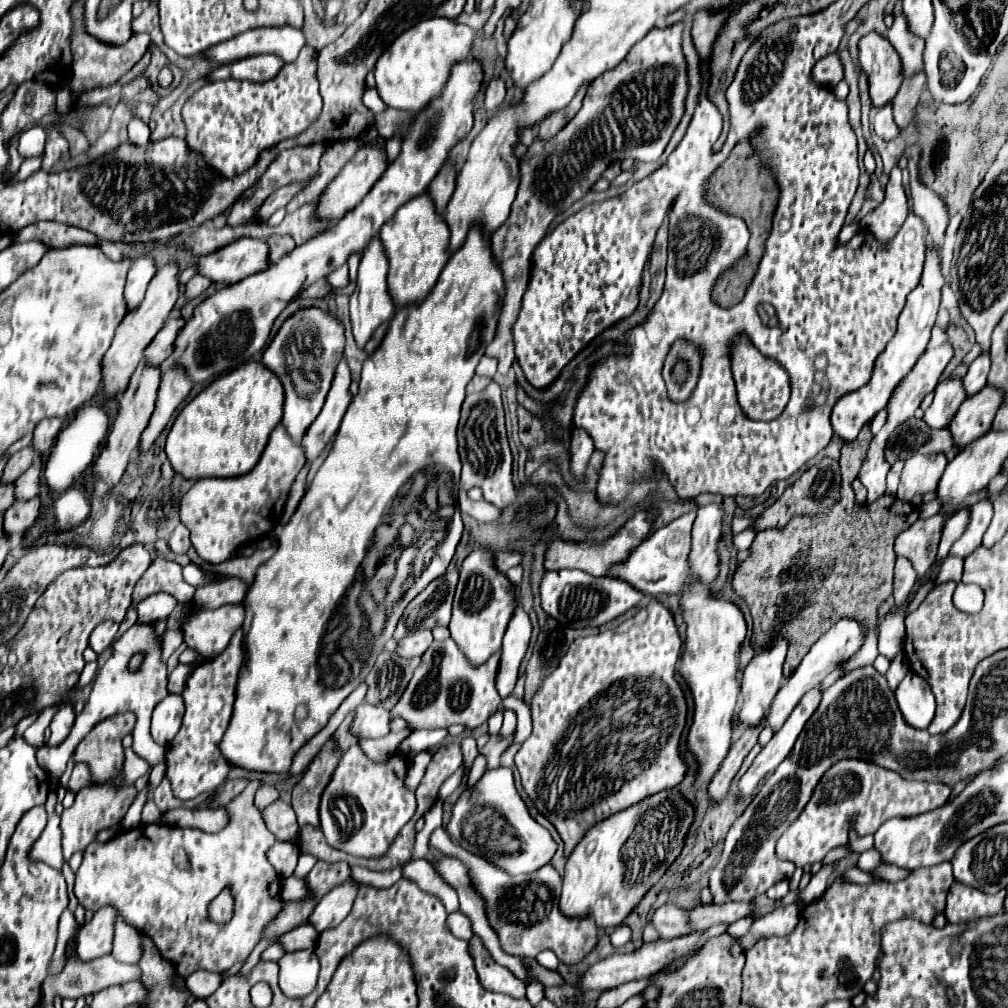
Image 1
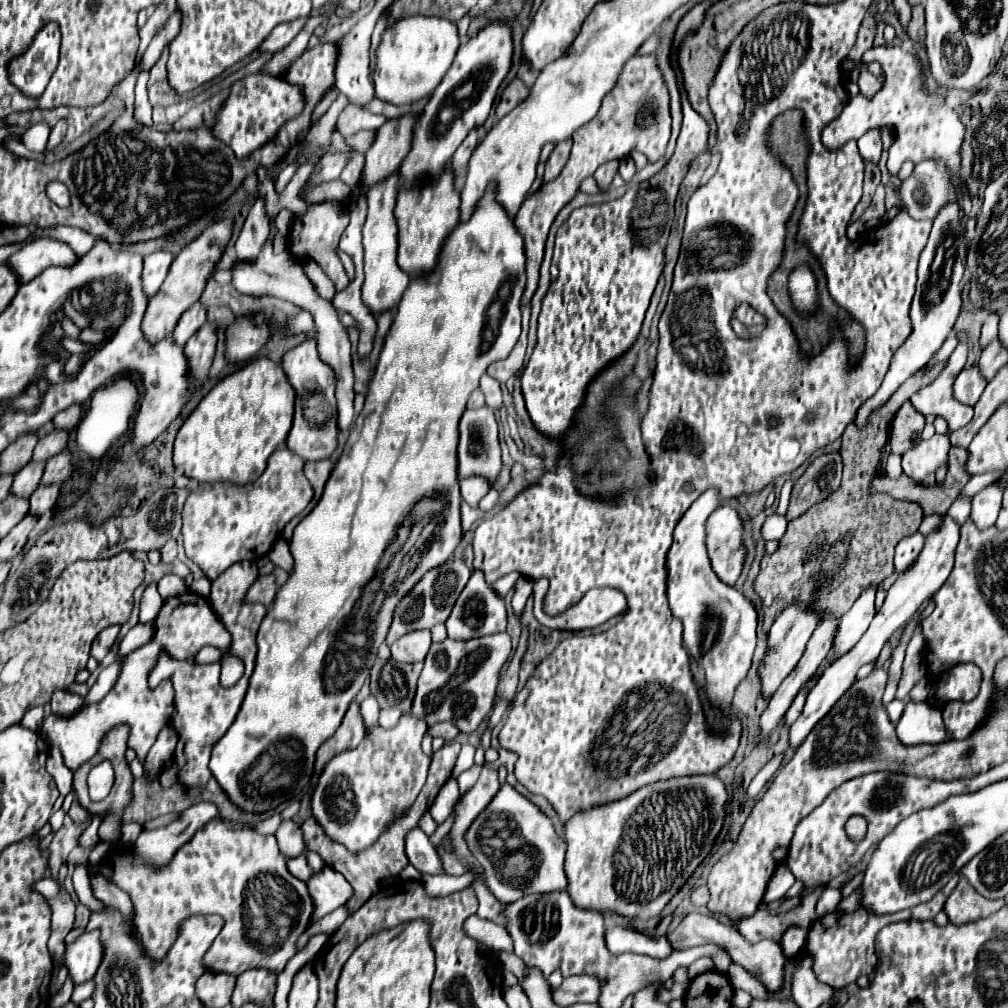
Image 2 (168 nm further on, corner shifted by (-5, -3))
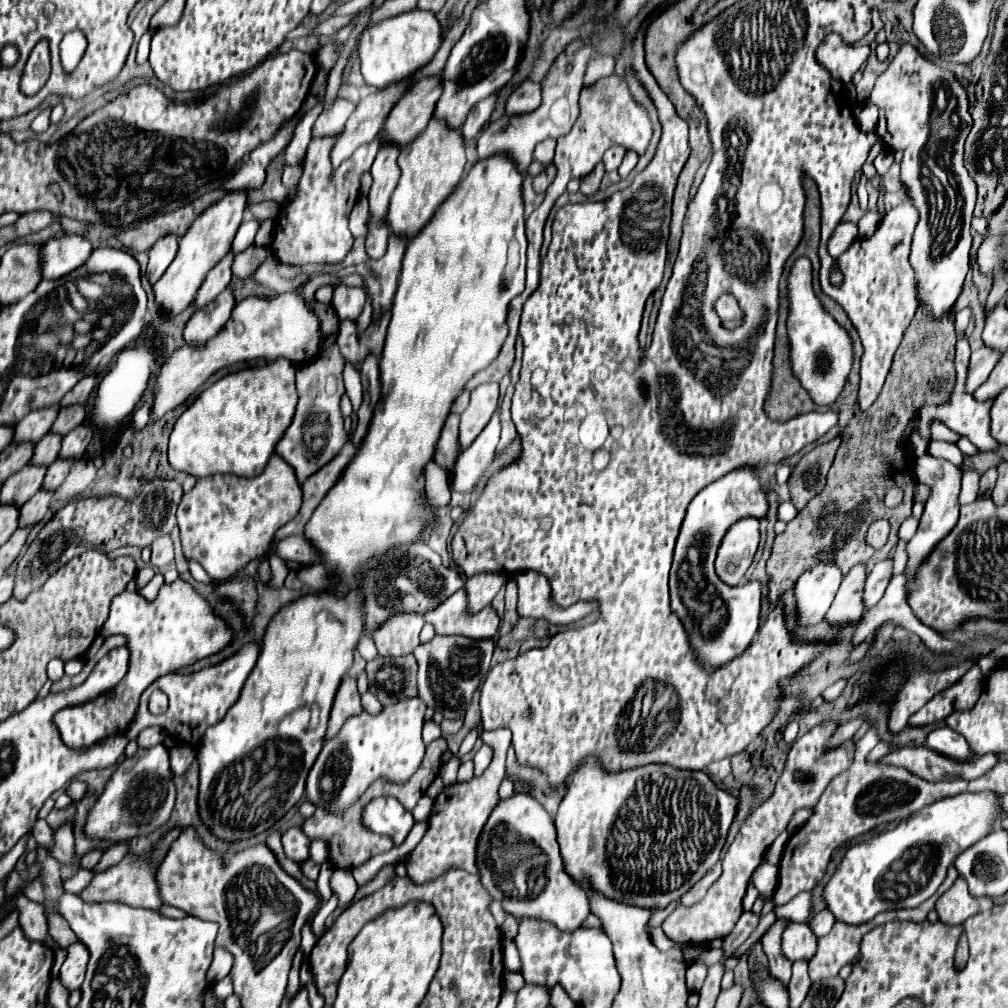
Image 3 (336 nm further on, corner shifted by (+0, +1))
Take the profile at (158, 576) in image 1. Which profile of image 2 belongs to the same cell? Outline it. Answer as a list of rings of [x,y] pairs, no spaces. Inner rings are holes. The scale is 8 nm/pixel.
[[[166,574],[164,578],[158,580],[158,592],[160,592],[160,596],[162,596],[164,600],[170,598],[170,596],[178,596],[178,594],[182,594],[184,590],[188,590],[188,588],[184,586],[184,582],[182,582],[180,576]]]

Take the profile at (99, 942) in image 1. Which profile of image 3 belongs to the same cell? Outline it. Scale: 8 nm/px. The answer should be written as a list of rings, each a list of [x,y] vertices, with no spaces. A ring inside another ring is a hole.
[[[73,942],[65,950],[67,950],[67,956],[61,964],[59,980],[67,990],[77,990],[83,984],[87,960],[89,960],[89,950],[85,948],[83,942]]]

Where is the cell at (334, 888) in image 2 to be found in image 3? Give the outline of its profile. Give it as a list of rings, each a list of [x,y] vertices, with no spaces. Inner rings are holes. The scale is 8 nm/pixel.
[[[333,872],[331,890],[341,900],[341,908],[347,908],[353,902],[359,886],[357,886],[357,882],[355,882],[351,872]]]

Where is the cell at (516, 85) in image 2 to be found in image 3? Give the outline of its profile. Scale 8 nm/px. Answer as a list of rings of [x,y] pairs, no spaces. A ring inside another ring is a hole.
[[[525,80],[521,82],[513,92],[511,96],[507,98],[507,104],[505,104],[505,114],[507,116],[513,116],[513,114],[525,114],[533,108],[537,108],[541,104],[541,86],[531,80]]]

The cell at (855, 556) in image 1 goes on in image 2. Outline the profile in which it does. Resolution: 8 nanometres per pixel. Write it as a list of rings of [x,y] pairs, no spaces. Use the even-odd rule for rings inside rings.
[[[938,362],[928,370],[916,372],[914,378],[908,378],[884,406],[868,416],[864,428],[856,424],[846,426],[840,448],[844,464],[840,488],[826,500],[814,504],[800,518],[792,520],[778,550],[762,558],[754,590],[762,600],[764,632],[770,630],[776,616],[792,602],[802,606],[820,604],[826,608],[824,616],[842,616],[868,586],[878,586],[894,572],[892,560],[896,544],[918,530],[924,514],[916,502],[892,500],[892,496],[886,494],[870,494],[870,484],[878,474],[876,466],[894,414],[914,392],[934,382],[944,366],[946,362]]]

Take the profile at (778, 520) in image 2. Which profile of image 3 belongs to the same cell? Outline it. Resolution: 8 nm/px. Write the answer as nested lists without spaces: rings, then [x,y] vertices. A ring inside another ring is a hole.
[[[783,502],[783,504],[779,504],[779,510],[777,510],[777,520],[781,520],[781,522],[791,522],[793,518],[797,516],[797,510],[791,506],[791,502]]]

